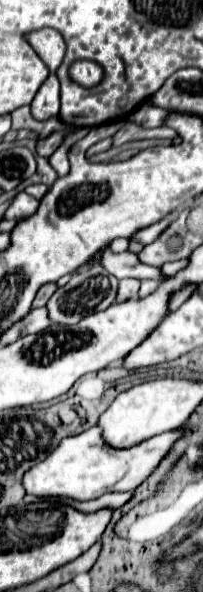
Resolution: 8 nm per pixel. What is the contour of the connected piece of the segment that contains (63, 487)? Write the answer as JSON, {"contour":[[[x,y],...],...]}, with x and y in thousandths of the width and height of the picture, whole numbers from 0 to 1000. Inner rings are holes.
{"contour":[[[453,721],[394,735],[325,738],[296,752],[197,782],[128,796],[108,819],[138,836],[177,840],[335,840],[365,846],[433,846],[473,843],[512,833],[571,829],[650,829],[680,823],[788,782],[788,775],[828,765],[847,748],[887,738],[897,725],[768,735],[719,742],[640,758],[552,758],[502,745],[493,725]]]}

